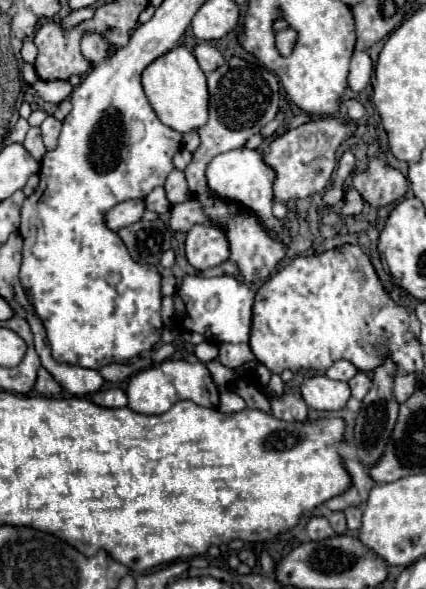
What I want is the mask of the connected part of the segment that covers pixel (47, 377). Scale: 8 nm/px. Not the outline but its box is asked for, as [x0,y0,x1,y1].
[35,368,63,396]

